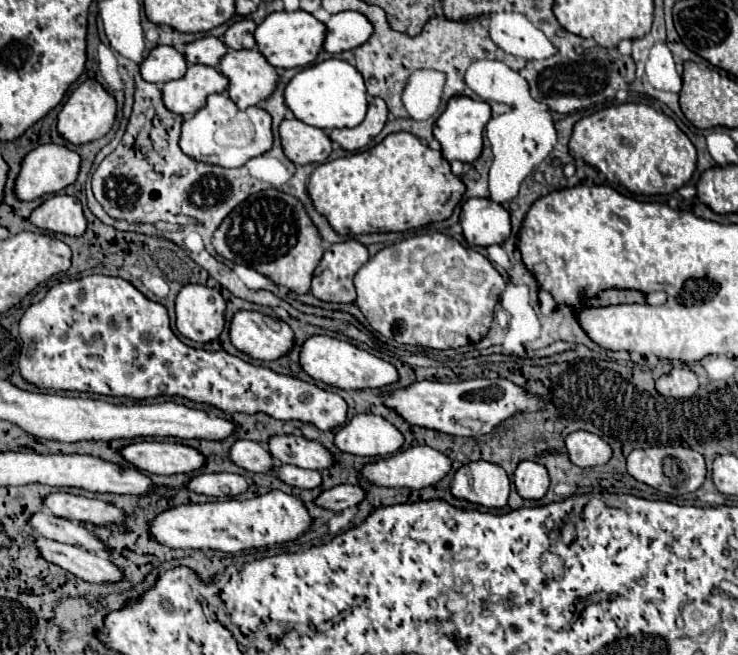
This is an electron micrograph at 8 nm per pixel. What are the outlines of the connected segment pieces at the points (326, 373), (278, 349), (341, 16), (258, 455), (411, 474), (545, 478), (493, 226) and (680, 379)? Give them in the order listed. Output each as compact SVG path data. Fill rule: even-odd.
M311 335L301 345L299 363L301 363L303 371L307 375L311 375L313 379L339 387L339 389L379 389L379 387L391 385L399 379L397 369L391 363L351 345L349 341L341 341L341 339L335 339L329 335Z
M237 311L229 325L231 343L259 361L273 361L285 355L293 345L291 327L259 311Z
M341 11L327 21L327 37L323 49L329 53L341 53L355 49L369 41L373 35L373 23L359 11Z
M235 441L231 447L231 459L235 465L251 471L251 473L269 473L275 469L275 459L269 455L269 449L255 441Z
M419 445L419 447L409 447L405 451L401 451L399 455L391 455L387 459L369 463L363 467L363 477L375 485L383 485L383 487L409 487L409 489L423 489L429 485L437 485L449 471L451 471L453 461L437 451L431 449L427 445Z
M523 461L519 463L513 483L517 487L517 493L527 501L539 501L547 489L549 489L549 475L543 465Z
M467 199L461 207L461 227L469 245L489 247L511 235L509 211L491 199Z
M675 367L655 383L655 389L665 397L691 397L697 387L697 375L689 367Z

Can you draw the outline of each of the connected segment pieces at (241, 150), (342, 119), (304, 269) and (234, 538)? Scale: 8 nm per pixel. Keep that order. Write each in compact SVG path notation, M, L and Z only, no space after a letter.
M225 93L209 95L207 105L199 109L193 119L183 123L179 145L185 155L197 161L221 167L241 167L249 159L263 155L273 147L271 115L261 107L247 107L241 111Z
M333 57L301 69L285 87L285 103L293 115L307 125L327 131L335 127L357 127L367 111L365 79L357 67Z
M265 189L247 197L213 233L213 247L221 257L247 265L295 293L309 293L313 271L323 255L321 243L323 239L303 203L279 189Z
M269 491L253 499L215 501L201 505L179 505L163 511L153 519L151 535L169 547L191 549L215 549L225 553L239 553L245 549L267 547L275 543L287 543L309 531L313 519L301 499L283 491Z

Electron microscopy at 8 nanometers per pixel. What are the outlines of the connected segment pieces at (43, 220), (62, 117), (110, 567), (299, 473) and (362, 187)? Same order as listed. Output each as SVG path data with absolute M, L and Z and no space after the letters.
M53 195L45 199L33 213L31 223L39 229L63 233L63 235L83 235L87 229L87 219L77 197Z
M87 79L65 101L65 105L59 113L59 119L57 119L57 129L67 141L81 145L81 143L89 143L89 141L103 137L113 127L115 115L117 115L115 97L97 79Z
M37 539L37 547L41 557L45 557L49 563L55 563L63 567L65 571L73 573L75 577L89 581L89 583L119 583L125 575L123 571L109 561L107 555L101 553L89 553L75 545L57 543L51 539Z
M279 465L275 469L281 477L281 481L285 481L291 487L299 487L299 489L315 489L323 483L323 477L319 471L311 471L311 469L301 469L301 467L293 467L293 465Z
M391 133L379 145L367 151L359 151L335 161L319 165L311 173L309 197L315 209L327 217L331 227L339 235L361 235L361 233L389 233L389 231L409 231L427 223L437 223L449 219L453 209L459 205L465 193L463 181L451 173L449 161L441 151L433 151L429 145L421 143L413 133Z

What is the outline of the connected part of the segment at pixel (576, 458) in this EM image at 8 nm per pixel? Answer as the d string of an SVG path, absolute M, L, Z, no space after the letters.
M575 431L565 439L569 457L579 467L605 465L611 459L611 447L597 435L587 431Z

